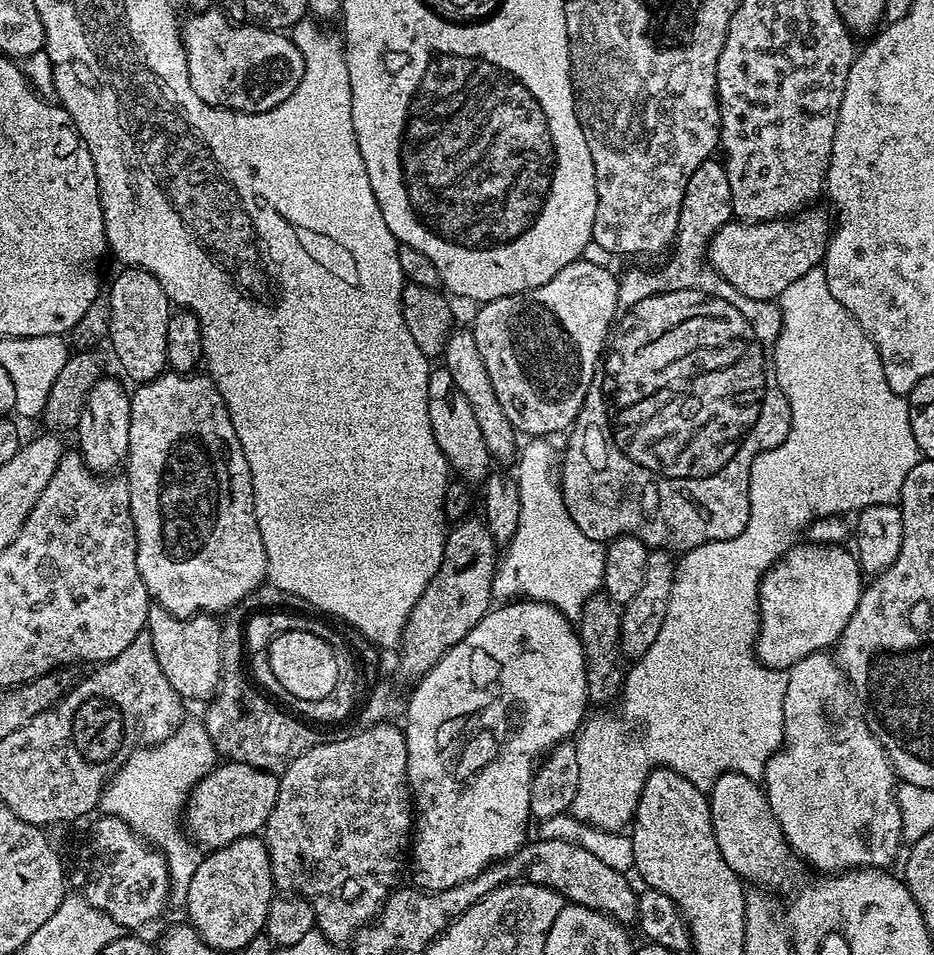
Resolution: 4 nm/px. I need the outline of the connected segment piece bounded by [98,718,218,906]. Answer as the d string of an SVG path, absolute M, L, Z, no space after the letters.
M188 718L161 744L137 747L100 795L98 808L103 815L121 819L163 853L168 863L173 905L187 905L190 878L194 878L194 870L198 870L202 859L201 849L176 827L182 824L182 813L192 789L217 764L218 753L211 734L199 719Z

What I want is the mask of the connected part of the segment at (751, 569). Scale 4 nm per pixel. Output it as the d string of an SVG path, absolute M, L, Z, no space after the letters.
M817 266L806 272L802 278L795 279L782 290L778 297L778 307L780 310L780 333L776 336L776 342L772 346L772 366L776 370L776 380L780 383L780 389L788 397L788 405L792 411L792 428L788 431L787 438L776 448L771 448L765 452L759 452L750 466L750 486L748 487L748 497L750 498L750 514L746 522L746 530L734 538L726 538L728 544L736 544L736 574L740 576L763 576L777 560L783 557L784 553L792 547L797 539L796 531L807 529L813 520L820 519L821 516L839 516L843 517L844 512L855 514L863 510L866 506L875 504L896 504L900 498L902 482L906 482L906 474L914 470L918 453L916 443L914 442L914 430L908 428L908 405L905 397L894 394L890 390L890 382L886 382L886 374L882 370L882 362L874 342L858 326L858 322L830 294L830 286L826 286L826 274L823 267Z

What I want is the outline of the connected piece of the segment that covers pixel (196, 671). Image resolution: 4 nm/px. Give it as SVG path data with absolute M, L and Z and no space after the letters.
M152 606L148 609L146 631L152 639L158 666L162 666L162 674L166 674L170 686L174 686L177 694L188 702L211 701L222 687L222 673L226 668L220 649L222 628L217 617L212 614L175 616L170 614L170 610Z

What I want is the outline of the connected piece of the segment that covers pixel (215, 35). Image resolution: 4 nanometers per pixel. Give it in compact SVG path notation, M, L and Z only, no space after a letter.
M216 11L189 15L188 24L186 20L182 28L184 52L188 56L190 70L190 86L194 86L194 94L198 94L202 102L216 104L219 108L230 108L234 112L265 112L286 102L286 98L290 98L290 94L298 90L298 82L302 82L304 73L304 55L298 50L296 43L283 31L257 26L252 22L244 22L248 24L235 28L222 13Z

